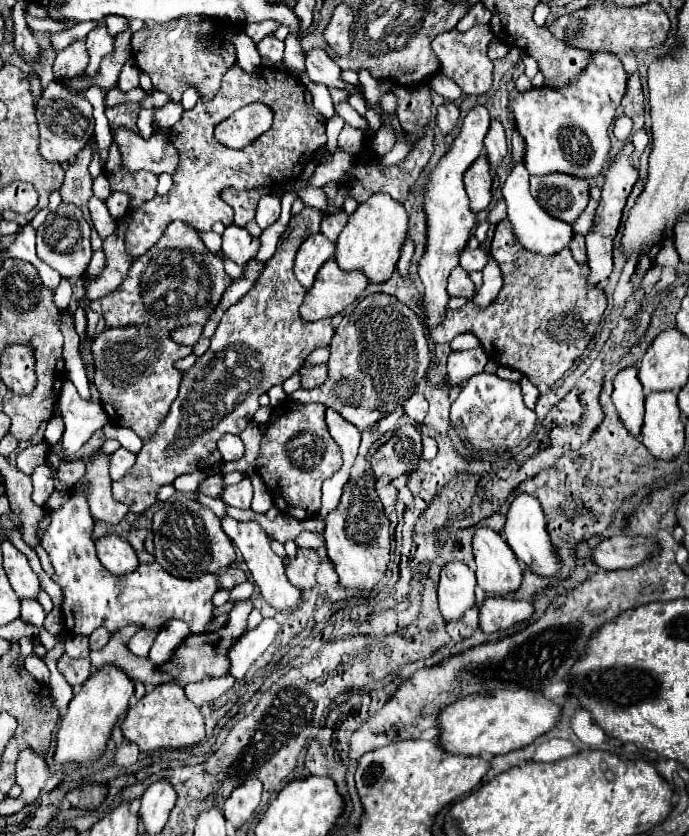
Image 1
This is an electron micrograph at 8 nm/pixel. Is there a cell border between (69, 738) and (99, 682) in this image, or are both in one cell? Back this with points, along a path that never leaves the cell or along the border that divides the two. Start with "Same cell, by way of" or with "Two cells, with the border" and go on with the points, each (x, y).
Same cell, by way of (79, 709)

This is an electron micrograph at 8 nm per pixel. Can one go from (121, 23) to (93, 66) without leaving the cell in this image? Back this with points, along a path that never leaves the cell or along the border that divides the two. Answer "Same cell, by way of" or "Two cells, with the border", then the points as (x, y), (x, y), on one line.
Two cells, with the border (103, 22), (104, 25), (106, 25), (107, 27), (108, 33), (112, 37), (114, 37)

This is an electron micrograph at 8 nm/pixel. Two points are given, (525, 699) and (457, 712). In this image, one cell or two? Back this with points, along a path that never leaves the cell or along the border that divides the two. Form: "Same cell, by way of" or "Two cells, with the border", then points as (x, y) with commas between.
Same cell, by way of (491, 702)

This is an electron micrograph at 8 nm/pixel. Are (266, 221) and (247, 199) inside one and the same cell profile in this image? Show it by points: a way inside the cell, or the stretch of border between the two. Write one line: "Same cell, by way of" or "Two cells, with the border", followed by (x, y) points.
Two cells, with the border (254, 221), (257, 204), (259, 203), (259, 200), (263, 196), (266, 196), (267, 194), (273, 192)

